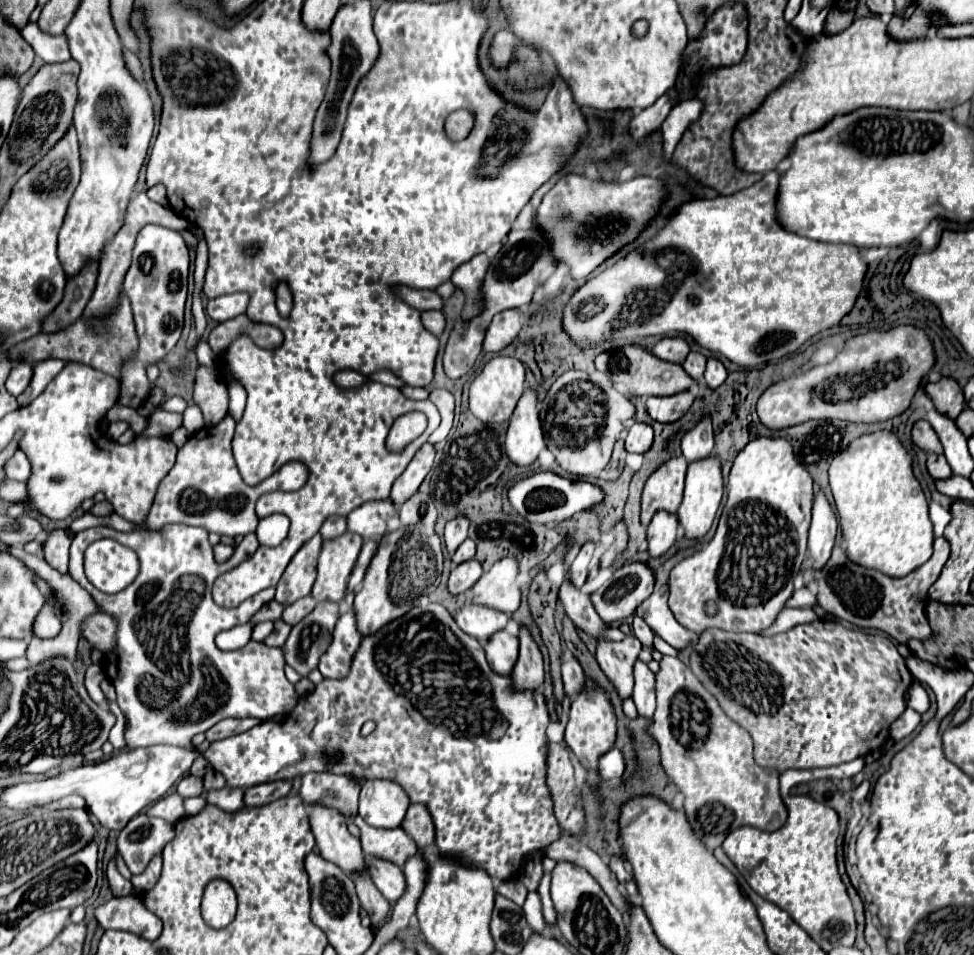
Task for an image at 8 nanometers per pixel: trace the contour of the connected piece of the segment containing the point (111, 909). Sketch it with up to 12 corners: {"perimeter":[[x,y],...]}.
{"perimeter":[[137,893],[117,897],[95,909],[103,929],[133,931],[145,939],[161,935],[157,919]]}

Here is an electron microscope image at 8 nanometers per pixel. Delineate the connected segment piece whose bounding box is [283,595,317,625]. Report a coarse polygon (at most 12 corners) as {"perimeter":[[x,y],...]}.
{"perimeter":[[305,597],[283,609],[289,625],[299,623],[317,605],[313,597]]}

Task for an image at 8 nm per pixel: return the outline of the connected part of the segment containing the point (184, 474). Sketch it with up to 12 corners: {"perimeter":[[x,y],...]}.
{"perimeter":[[235,423],[203,427],[177,453],[147,517],[239,537],[255,501],[297,491],[307,467],[285,463],[257,487],[233,459]]}

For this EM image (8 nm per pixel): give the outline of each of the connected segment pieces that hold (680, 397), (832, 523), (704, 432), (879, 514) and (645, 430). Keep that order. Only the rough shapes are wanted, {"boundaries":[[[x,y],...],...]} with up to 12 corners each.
{"boundaries":[[[693,393],[649,397],[647,411],[659,423],[673,423],[693,403]],[[815,485],[809,551],[813,569],[831,557],[837,517]],[[703,415],[683,437],[687,461],[713,453],[713,423]],[[857,437],[829,483],[853,563],[905,577],[933,555],[913,457]],[[635,423],[625,439],[629,453],[647,453],[653,429]]]}

